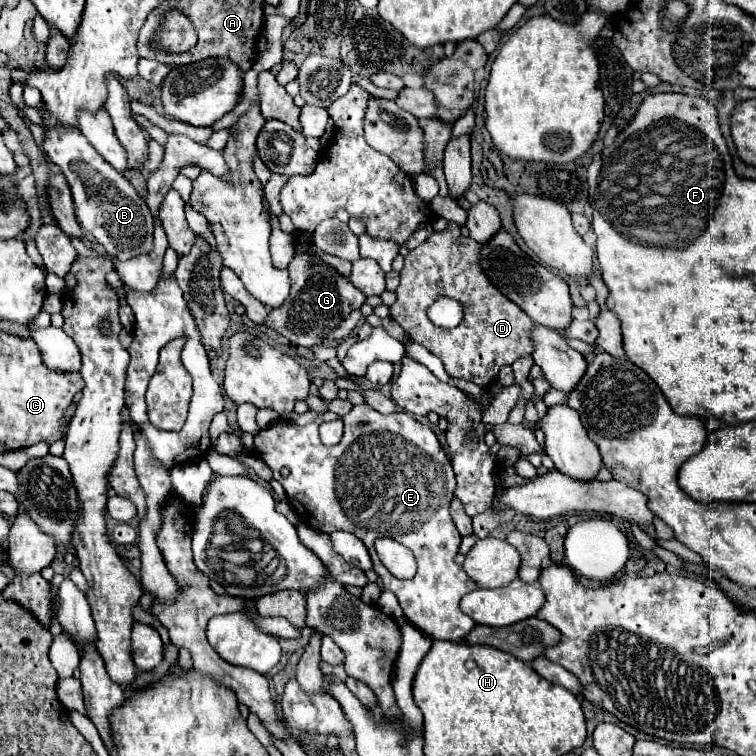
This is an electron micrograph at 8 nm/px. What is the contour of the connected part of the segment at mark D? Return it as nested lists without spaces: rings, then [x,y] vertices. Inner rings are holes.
[[[453,221],[449,223],[447,231],[433,233],[423,245],[415,247],[413,251],[409,251],[405,255],[405,267],[401,269],[401,283],[395,291],[395,295],[397,295],[397,301],[389,307],[389,317],[393,321],[397,321],[413,341],[421,343],[427,351],[437,355],[443,361],[445,371],[451,377],[461,377],[461,379],[473,381],[479,387],[487,389],[497,379],[497,373],[503,365],[511,365],[517,357],[533,351],[531,341],[529,341],[529,331],[533,329],[533,321],[513,301],[507,301],[505,295],[501,295],[489,283],[489,279],[485,277],[485,273],[479,265],[479,243],[475,243],[471,237],[461,237],[459,225]],[[439,295],[449,295],[449,297],[461,301],[461,305],[463,305],[463,311],[465,311],[463,321],[451,331],[435,327],[425,315],[425,309]]]

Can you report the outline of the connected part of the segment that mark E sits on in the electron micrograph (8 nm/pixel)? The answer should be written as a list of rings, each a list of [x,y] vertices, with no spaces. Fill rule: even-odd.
[[[355,405],[343,417],[345,433],[339,445],[325,447],[319,439],[319,425],[323,421],[335,421],[335,419],[337,415],[329,411],[321,413],[313,423],[307,423],[303,427],[279,419],[255,435],[255,451],[271,467],[273,477],[283,485],[291,507],[299,513],[299,517],[307,525],[325,533],[349,531],[367,545],[367,551],[373,559],[373,571],[381,577],[383,589],[389,589],[397,595],[405,617],[419,631],[423,631],[431,639],[445,639],[455,643],[463,641],[465,635],[469,635],[471,629],[475,627],[475,621],[459,609],[459,601],[463,595],[479,587],[453,559],[459,553],[459,543],[461,543],[461,535],[449,513],[449,503],[455,491],[455,473],[441,443],[437,443],[437,435],[425,423],[417,421],[413,415],[405,411],[383,415],[369,405]],[[361,421],[365,421],[367,425],[359,427]],[[281,467],[289,467],[291,475],[287,479],[279,475]],[[379,537],[391,537],[401,545],[405,545],[407,549],[411,549],[417,561],[417,573],[413,579],[401,581],[397,577],[391,577],[389,569],[379,561],[379,555],[373,547],[375,539]]]

